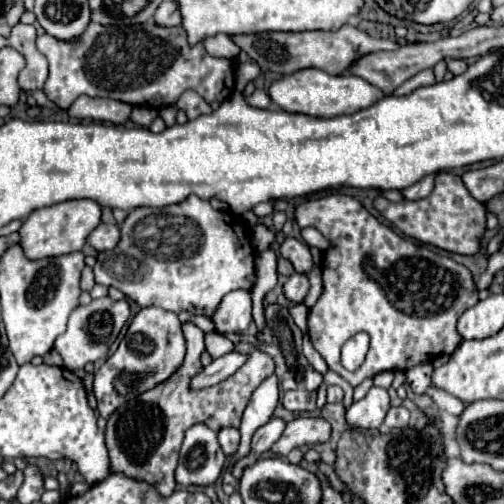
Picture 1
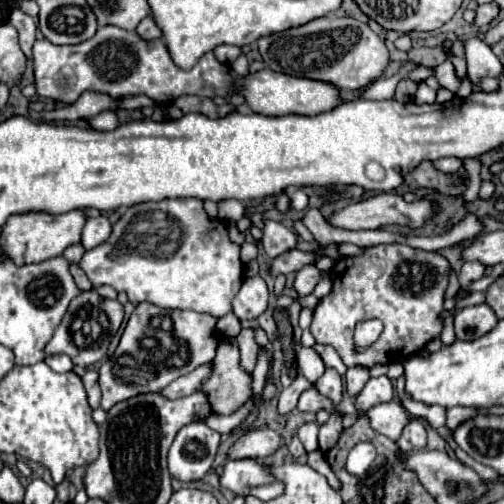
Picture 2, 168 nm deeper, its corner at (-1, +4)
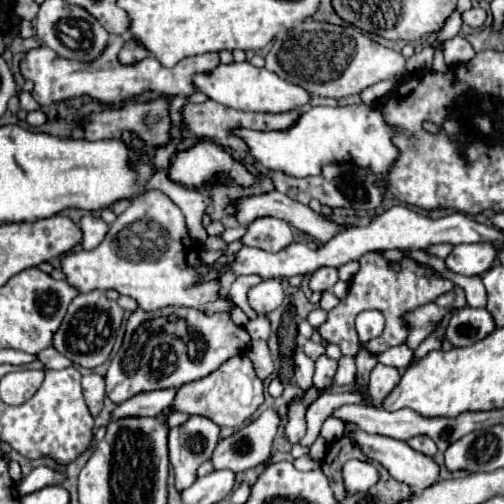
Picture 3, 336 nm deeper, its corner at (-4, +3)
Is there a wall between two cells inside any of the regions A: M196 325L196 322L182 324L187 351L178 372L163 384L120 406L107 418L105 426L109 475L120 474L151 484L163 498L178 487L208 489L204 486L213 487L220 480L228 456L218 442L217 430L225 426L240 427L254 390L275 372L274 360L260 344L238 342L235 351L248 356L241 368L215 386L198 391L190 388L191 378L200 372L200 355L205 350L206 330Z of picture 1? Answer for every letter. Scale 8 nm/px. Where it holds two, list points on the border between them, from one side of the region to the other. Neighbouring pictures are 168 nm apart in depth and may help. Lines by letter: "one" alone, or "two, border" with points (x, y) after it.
A: two, border (216, 431), (204, 423), (195, 423), (184, 433), (174, 468), (174, 480), (178, 486)

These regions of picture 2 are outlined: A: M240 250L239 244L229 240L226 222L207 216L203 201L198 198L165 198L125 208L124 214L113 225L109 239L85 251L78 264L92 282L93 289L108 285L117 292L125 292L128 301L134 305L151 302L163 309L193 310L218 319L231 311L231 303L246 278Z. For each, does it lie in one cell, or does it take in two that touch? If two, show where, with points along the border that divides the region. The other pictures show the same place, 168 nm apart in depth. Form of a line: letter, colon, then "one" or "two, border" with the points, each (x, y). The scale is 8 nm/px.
A: one

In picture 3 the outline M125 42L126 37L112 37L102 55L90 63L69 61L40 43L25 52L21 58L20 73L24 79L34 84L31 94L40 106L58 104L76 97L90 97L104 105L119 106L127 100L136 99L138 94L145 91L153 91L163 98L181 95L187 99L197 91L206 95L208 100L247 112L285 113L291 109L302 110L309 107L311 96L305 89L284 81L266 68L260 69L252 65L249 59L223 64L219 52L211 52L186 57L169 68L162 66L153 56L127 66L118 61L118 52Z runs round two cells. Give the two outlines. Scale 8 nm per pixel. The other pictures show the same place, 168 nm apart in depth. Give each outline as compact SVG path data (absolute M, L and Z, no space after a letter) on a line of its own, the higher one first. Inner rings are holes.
M115 36L111 43L106 46L105 51L98 59L90 63L79 63L69 61L60 57L47 45L39 44L25 52L24 57L19 61L19 68L22 77L34 84L31 94L40 106L58 104L73 98L90 97L104 105L119 106L127 100L136 99L138 94L145 91L153 91L163 98L173 98L181 95L184 98L195 93L191 80L194 73L212 72L220 65L219 52L203 53L181 59L174 67L164 67L155 57L148 56L135 65L122 65L118 61L118 52L126 42L126 37Z
M249 59L227 64L220 62L212 72L194 73L191 83L195 91L202 92L208 100L247 112L285 113L291 109L302 110L309 107L311 97L302 87L284 81L266 68L252 65Z

